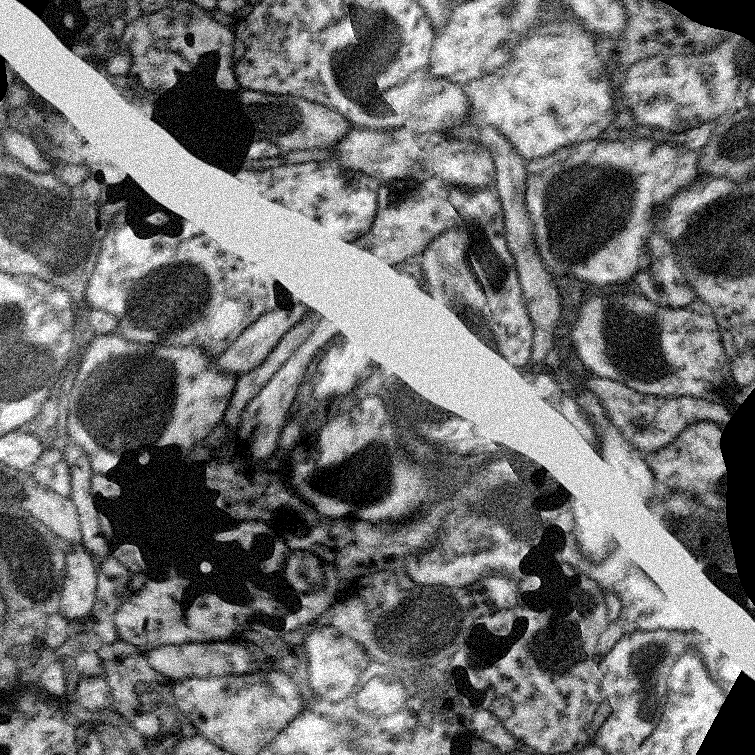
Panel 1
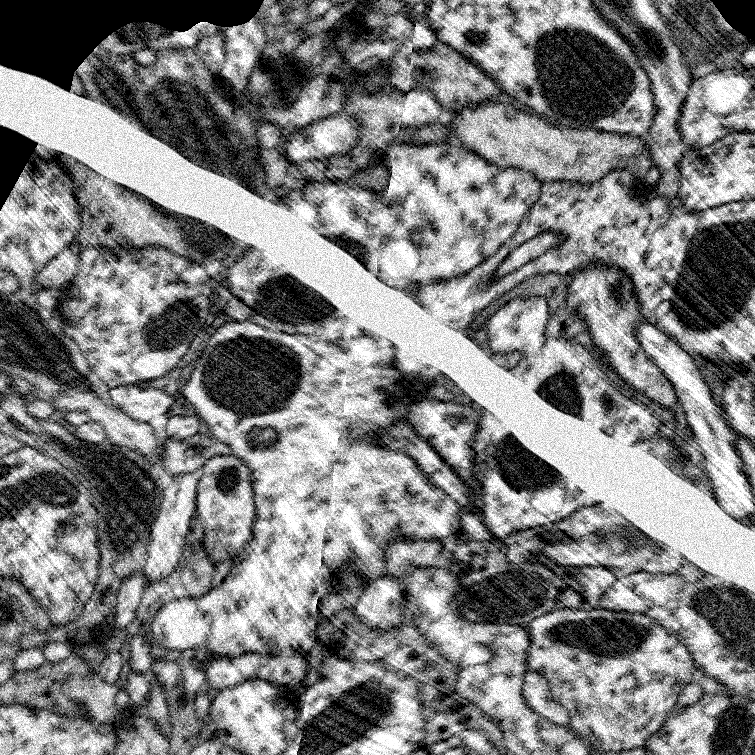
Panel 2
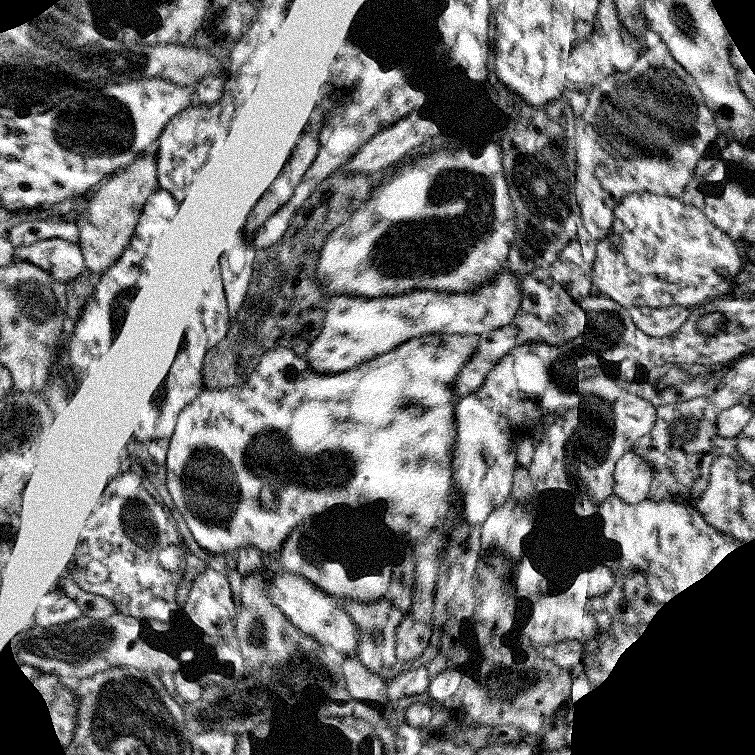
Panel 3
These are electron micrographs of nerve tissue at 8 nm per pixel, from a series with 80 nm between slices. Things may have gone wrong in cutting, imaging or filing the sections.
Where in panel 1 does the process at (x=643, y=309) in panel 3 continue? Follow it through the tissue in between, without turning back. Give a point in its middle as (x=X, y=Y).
(x=485, y=724)

